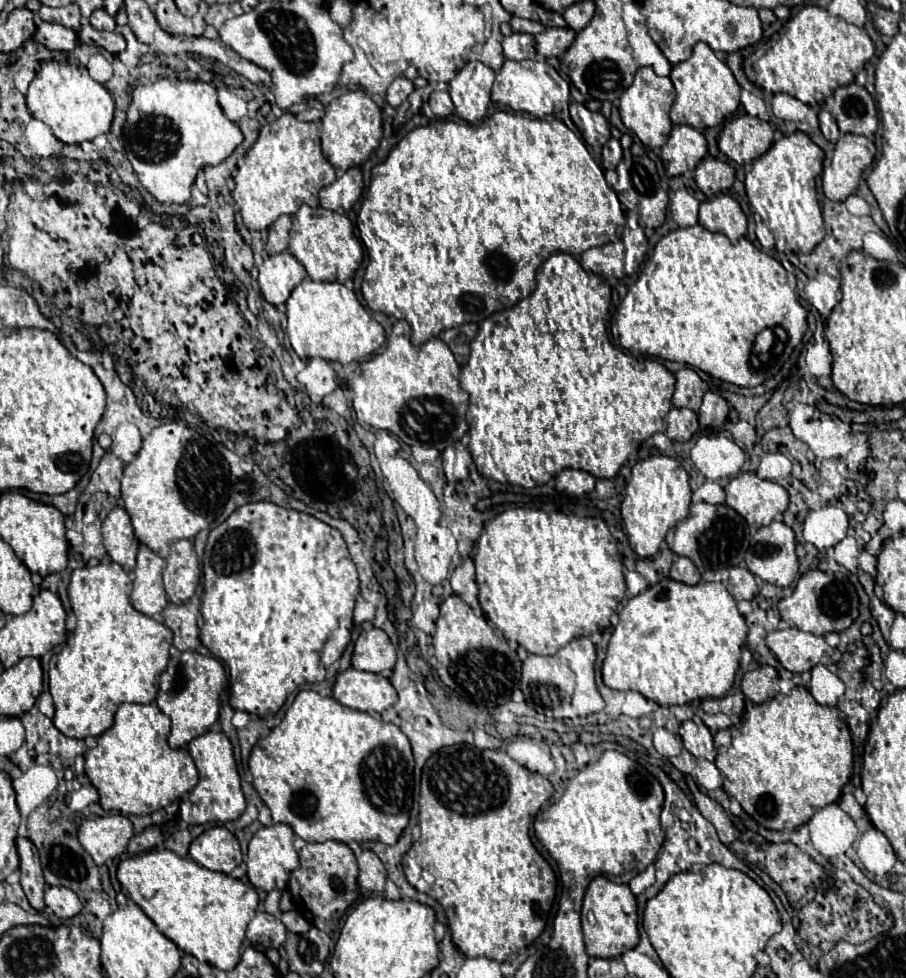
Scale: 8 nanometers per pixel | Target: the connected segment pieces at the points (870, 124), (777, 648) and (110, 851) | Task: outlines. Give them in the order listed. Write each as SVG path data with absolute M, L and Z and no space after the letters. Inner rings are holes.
M848 84L834 92L834 118L838 120L840 132L862 134L874 138L878 128L878 110L864 86Z
M798 628L774 630L766 636L766 644L780 664L794 674L812 670L816 664L830 666L834 656L834 648L830 648L822 636Z
M122 814L88 818L78 828L80 844L98 866L120 856L126 850L128 840L132 836L134 836L134 826Z

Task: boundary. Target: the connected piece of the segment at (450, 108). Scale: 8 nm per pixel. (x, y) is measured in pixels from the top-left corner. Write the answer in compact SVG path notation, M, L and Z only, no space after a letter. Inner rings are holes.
M434 90L428 101L423 104L421 112L429 120L441 120L450 116L454 112L454 104L450 100L450 94Z

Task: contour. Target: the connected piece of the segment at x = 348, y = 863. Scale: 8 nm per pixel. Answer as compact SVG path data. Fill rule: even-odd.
M326 840L306 844L300 850L300 868L290 874L294 902L302 908L302 916L318 930L330 934L340 924L340 918L356 904L358 888L358 866L354 852L338 840Z

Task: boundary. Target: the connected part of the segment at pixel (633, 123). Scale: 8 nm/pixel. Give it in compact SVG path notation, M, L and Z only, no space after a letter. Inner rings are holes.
M640 68L636 72L632 86L620 96L620 116L622 116L624 126L628 130L632 130L644 146L648 146L652 150L660 148L668 140L668 134L672 130L670 108L672 108L674 96L676 96L676 92L668 78L658 76L652 68Z

